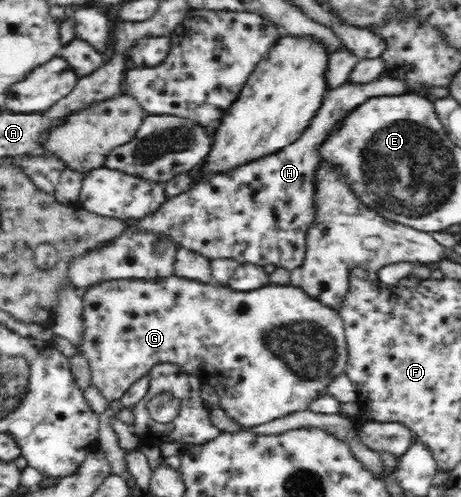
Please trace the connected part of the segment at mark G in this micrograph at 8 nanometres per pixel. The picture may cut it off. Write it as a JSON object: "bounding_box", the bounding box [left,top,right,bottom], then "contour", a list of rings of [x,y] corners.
{"bounding_box":[79,276,348,424],"contour":[[[171,276],[157,283],[148,283],[141,280],[108,280],[87,289],[84,297],[84,316],[86,316],[86,337],[84,345],[79,351],[84,352],[86,359],[90,360],[91,382],[98,386],[108,401],[117,404],[119,397],[140,379],[157,361],[174,362],[194,374],[205,383],[210,383],[220,394],[220,407],[235,420],[244,424],[257,424],[272,421],[290,414],[310,409],[312,401],[326,394],[328,385],[340,374],[344,374],[348,365],[348,344],[345,336],[345,327],[341,315],[335,307],[325,304],[322,300],[312,297],[300,286],[271,284],[260,286],[258,289],[248,291],[230,292],[228,289],[218,287],[214,283],[198,283],[198,281],[184,281],[184,278]]]}

